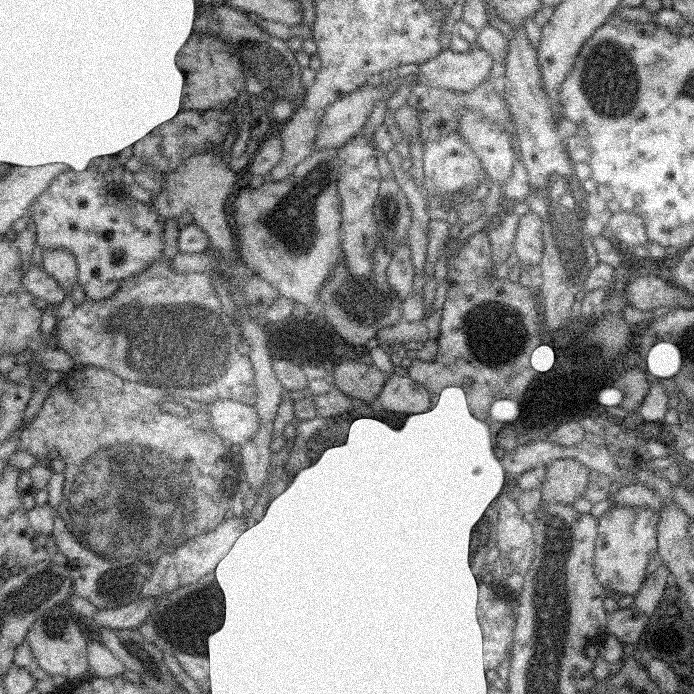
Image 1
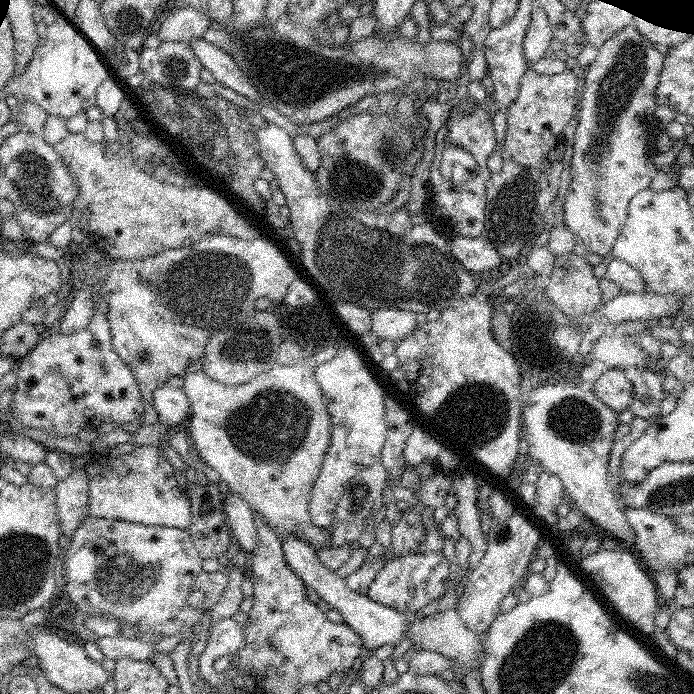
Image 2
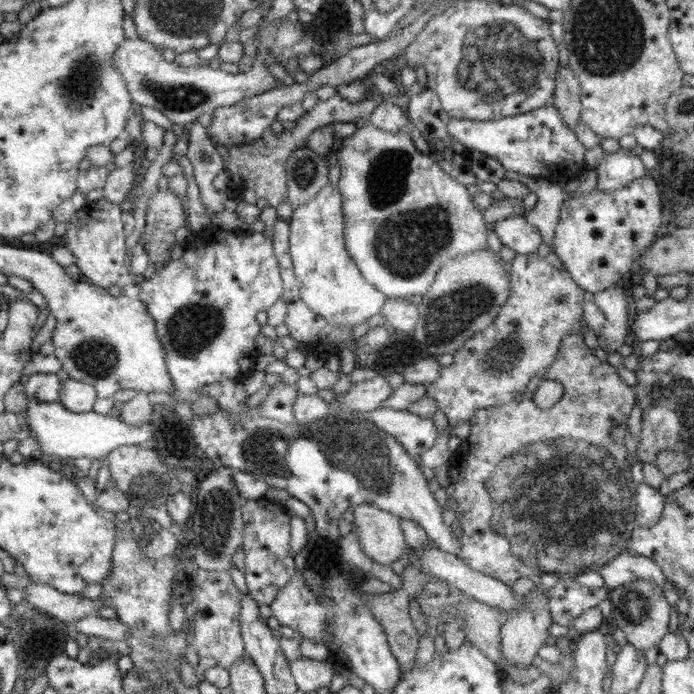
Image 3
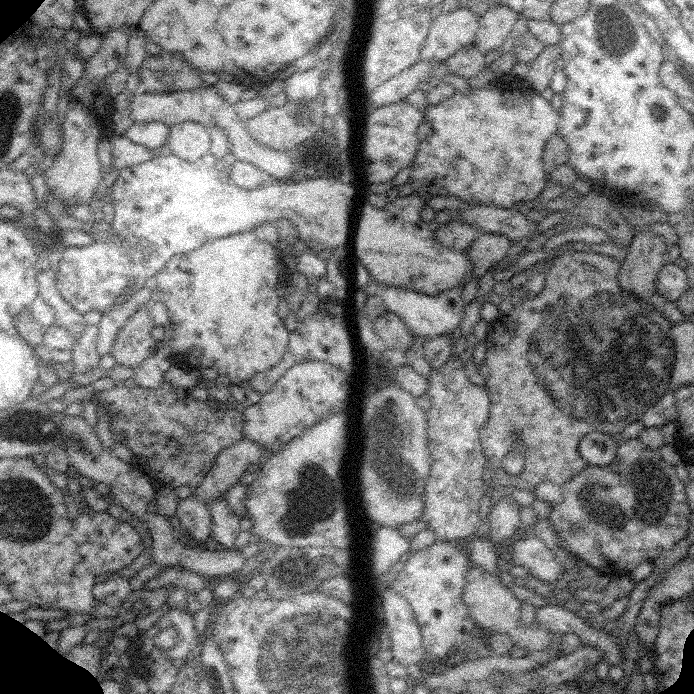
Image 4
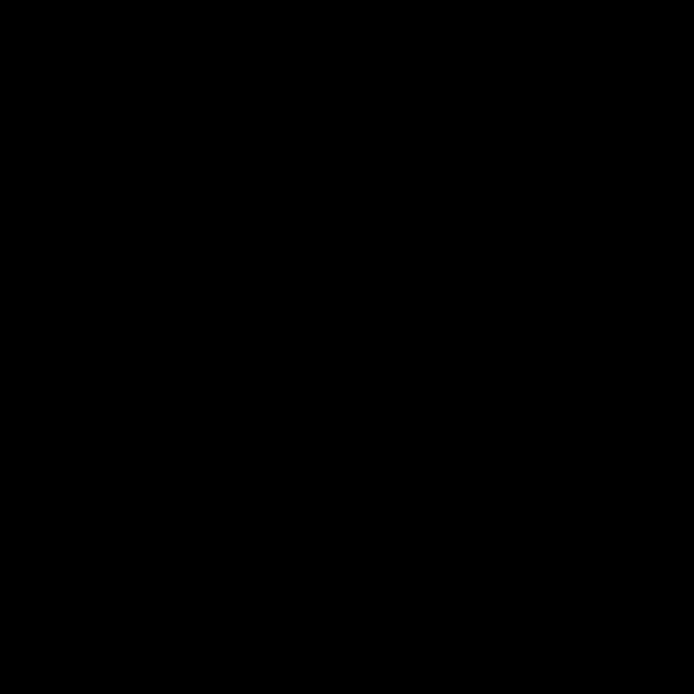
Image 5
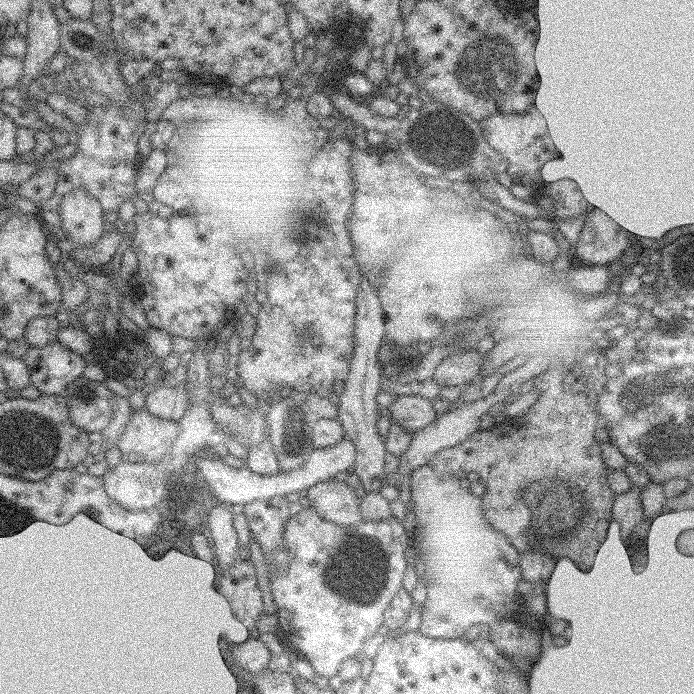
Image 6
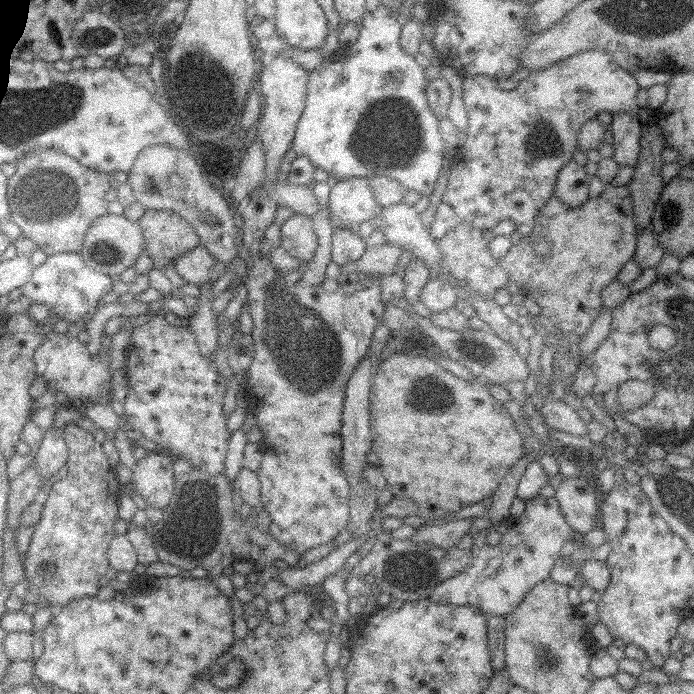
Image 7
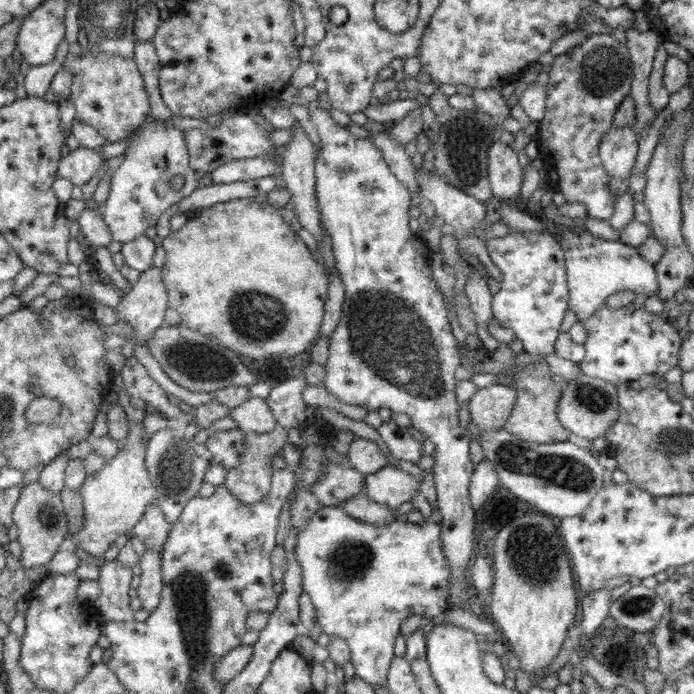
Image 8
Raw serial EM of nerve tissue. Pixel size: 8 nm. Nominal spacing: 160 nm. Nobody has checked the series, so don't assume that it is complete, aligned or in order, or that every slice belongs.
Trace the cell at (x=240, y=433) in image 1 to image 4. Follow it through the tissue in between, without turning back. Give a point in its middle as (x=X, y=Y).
(x=429, y=317)

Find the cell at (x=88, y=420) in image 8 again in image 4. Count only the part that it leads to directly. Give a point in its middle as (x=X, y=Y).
(x=615, y=516)

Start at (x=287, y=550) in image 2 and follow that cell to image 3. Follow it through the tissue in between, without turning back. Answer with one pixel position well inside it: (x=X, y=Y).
(x=207, y=162)

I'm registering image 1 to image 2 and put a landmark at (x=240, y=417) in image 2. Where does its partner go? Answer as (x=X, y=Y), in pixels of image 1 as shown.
(x=256, y=239)

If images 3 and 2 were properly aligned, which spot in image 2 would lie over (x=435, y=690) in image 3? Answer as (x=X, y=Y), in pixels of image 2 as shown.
(x=343, y=2)

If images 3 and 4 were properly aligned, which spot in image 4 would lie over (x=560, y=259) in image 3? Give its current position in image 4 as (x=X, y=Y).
(x=422, y=550)

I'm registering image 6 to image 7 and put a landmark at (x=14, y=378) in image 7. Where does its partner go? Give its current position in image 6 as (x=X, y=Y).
(x=24, y=257)

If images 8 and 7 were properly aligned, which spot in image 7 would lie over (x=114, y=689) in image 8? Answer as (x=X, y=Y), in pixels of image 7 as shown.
(x=638, y=52)

